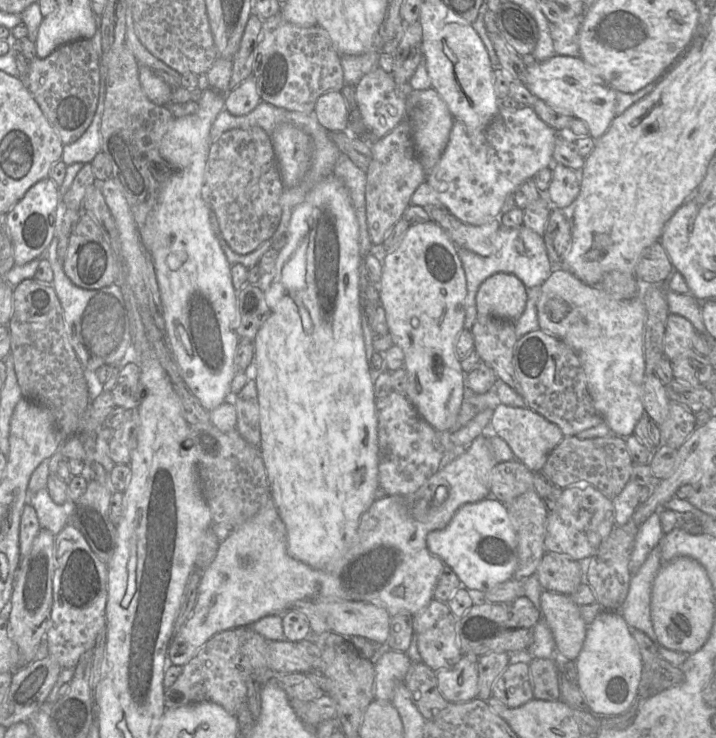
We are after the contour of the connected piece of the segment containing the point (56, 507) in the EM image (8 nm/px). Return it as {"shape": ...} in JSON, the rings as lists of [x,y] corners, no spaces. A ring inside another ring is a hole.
{"shape":[[[42,488],[28,497],[28,503],[36,510],[41,528],[49,530],[54,536],[70,521],[74,502],[55,503],[47,488]]]}

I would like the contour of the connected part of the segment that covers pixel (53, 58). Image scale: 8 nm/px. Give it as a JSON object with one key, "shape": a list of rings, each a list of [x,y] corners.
{"shape":[[[79,39],[69,43],[66,43],[57,49],[55,49],[49,56],[46,58],[35,58],[29,61],[28,70],[24,75],[18,75],[21,78],[23,84],[29,90],[38,106],[40,107],[42,113],[50,123],[51,127],[54,129],[58,137],[60,138],[63,145],[71,144],[79,139],[87,128],[90,126],[94,114],[97,109],[99,94],[100,94],[100,64],[99,64],[99,55],[96,52],[91,39]]]}

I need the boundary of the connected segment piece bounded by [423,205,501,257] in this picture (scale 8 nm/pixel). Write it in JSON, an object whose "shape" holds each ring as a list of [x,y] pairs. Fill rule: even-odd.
{"shape":[[[425,205],[423,209],[432,221],[443,228],[458,248],[467,249],[483,257],[489,257],[496,252],[495,237],[501,227],[499,219],[475,226],[458,220],[446,209],[434,205]]]}

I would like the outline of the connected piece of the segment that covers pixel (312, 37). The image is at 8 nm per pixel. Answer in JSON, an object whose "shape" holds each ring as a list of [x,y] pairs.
{"shape":[[[281,13],[263,20],[253,65],[261,101],[289,111],[314,114],[316,101],[322,94],[341,92],[344,86],[341,56],[329,33],[320,25],[299,27],[286,21]]]}

